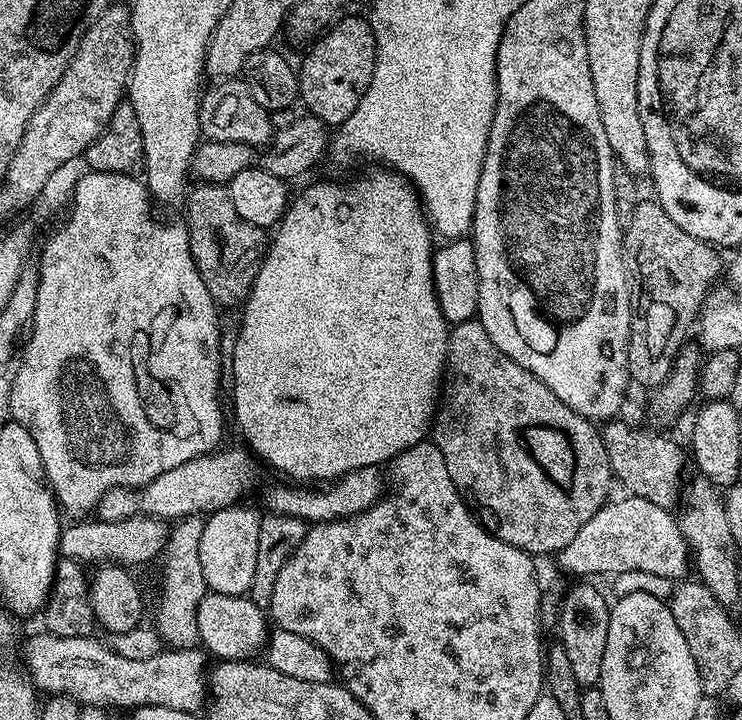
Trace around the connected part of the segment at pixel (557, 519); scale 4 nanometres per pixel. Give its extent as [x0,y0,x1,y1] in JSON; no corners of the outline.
[430,318,614,554]

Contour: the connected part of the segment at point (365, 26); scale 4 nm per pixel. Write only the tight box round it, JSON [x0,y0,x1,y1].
[298,16,376,126]

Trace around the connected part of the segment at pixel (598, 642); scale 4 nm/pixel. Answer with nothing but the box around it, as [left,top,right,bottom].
[558,582,610,686]

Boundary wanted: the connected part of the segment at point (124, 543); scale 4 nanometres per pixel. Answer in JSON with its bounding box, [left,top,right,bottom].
[60,516,170,570]

